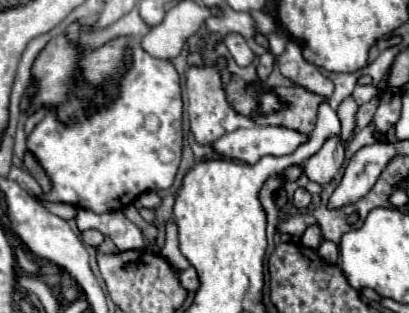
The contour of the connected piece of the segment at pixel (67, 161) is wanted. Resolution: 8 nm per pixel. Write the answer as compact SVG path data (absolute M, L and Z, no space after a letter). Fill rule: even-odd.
M121 36L115 40L109 40L99 50L93 50L91 54L85 54L81 62L81 70L87 82L101 88L103 80L117 72L121 66L121 50L125 46L133 48L133 66L121 80L121 94L119 98L99 112L91 114L85 120L77 120L71 126L63 126L57 122L55 112L47 112L45 118L35 126L35 130L27 138L27 148L37 156L39 164L43 166L45 174L51 180L51 190L47 194L39 194L37 200L47 202L65 202L77 208L93 210L95 214L111 212L111 210L123 210L129 206L139 194L147 190L165 190L173 184L173 178L177 174L179 162L181 162L181 146L183 146L183 132L181 132L181 114L183 114L183 102L181 102L181 88L179 88L179 74L175 66L169 60L157 60L149 54L143 54L141 46L133 44L131 36ZM155 114L155 130L149 128L147 118ZM169 150L175 158L165 160L161 158L161 152Z

